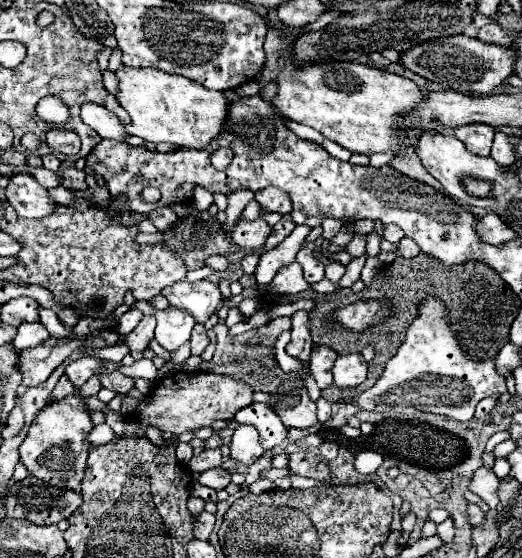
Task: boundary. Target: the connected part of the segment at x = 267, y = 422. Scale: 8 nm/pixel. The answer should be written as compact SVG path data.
M250 403L248 407L236 411L234 419L238 423L250 423L260 431L260 439L264 449L272 449L276 445L280 445L286 439L286 427L282 423L282 419L278 417L278 413L266 405L266 403Z

